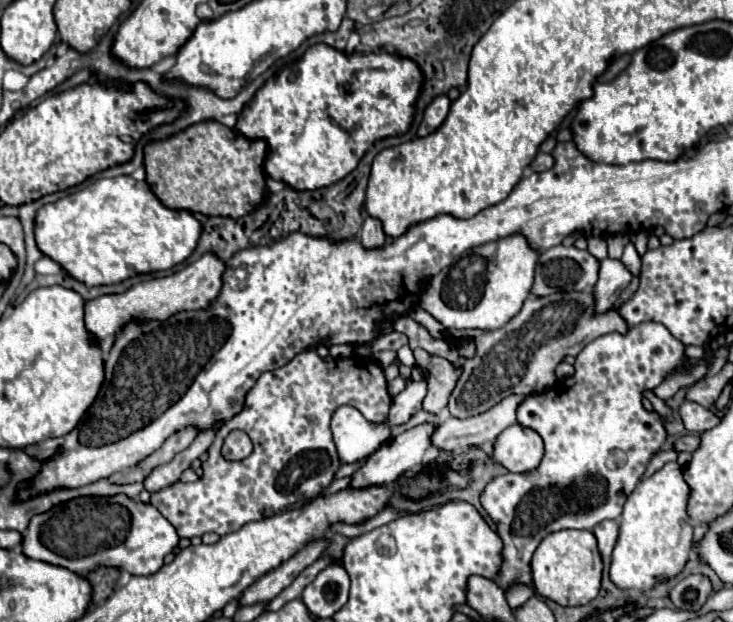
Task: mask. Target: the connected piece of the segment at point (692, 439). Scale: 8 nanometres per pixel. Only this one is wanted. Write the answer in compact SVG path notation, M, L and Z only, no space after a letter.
M688 434L688 436L682 436L682 438L674 444L674 448L676 448L678 452L694 452L694 450L698 450L698 444L700 444L700 436Z

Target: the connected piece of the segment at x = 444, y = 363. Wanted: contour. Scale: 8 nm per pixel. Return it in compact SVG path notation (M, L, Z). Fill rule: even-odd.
M432 356L432 362L424 370L424 376L428 380L428 394L422 402L422 410L430 414L440 414L442 408L448 404L448 396L460 372L446 358Z

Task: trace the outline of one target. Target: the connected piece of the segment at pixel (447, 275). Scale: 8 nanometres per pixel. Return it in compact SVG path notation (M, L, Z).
M520 232L482 244L482 248L472 248L458 260L458 264L444 268L428 282L420 296L420 306L450 330L502 328L520 312L524 300L530 296L538 256L540 252L534 252Z

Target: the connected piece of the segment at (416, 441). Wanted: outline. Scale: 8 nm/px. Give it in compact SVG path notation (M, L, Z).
M424 422L424 424L418 424L406 432L402 432L400 436L394 436L390 440L386 440L386 444L382 444L370 458L368 462L352 476L352 484L354 488L364 488L364 486L370 486L370 484L392 484L394 480L400 478L402 472L406 470L414 470L422 464L424 460L424 454L432 448L430 444L430 436L434 434L434 428L438 428L436 424L432 422Z

